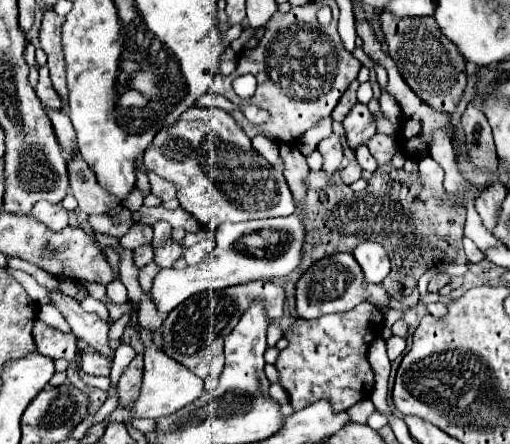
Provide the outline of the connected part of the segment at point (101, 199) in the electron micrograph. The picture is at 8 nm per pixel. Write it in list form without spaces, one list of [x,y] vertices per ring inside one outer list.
[[[81,155],[67,161],[69,165],[69,183],[73,187],[73,197],[79,203],[79,209],[87,215],[91,213],[105,213],[115,207],[115,199],[95,183],[95,175],[91,175],[87,163],[81,161]]]

